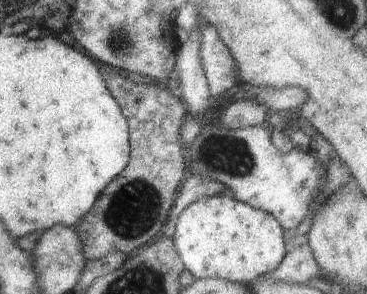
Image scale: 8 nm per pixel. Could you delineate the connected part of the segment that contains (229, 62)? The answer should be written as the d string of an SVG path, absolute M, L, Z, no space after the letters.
M204 25L204 29L200 32L200 47L198 47L200 67L207 79L210 95L218 97L235 86L236 61L220 41L216 29L212 29L212 25L210 27Z

